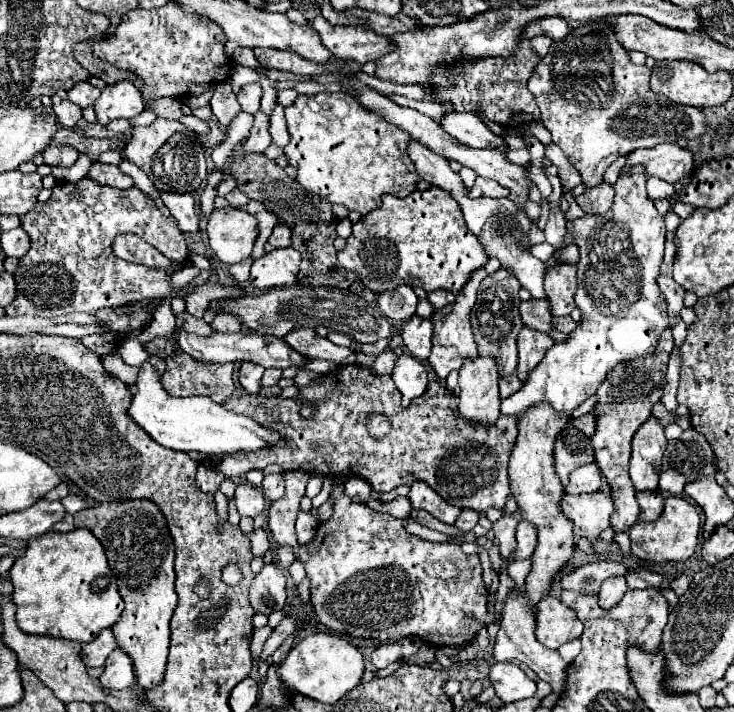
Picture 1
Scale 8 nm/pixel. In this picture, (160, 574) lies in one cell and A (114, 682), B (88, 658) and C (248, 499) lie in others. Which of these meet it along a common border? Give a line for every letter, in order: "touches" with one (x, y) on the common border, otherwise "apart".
A: touches (130, 658)
B: touches (114, 636)
C: apart

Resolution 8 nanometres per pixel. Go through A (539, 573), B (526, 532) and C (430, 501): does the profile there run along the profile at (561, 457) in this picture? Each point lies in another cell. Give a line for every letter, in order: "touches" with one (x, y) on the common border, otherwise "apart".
A: touches (553, 454)
B: apart
C: apart

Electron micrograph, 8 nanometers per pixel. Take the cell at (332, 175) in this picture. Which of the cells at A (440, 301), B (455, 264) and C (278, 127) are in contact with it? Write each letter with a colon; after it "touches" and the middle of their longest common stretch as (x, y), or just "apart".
A: apart
B: touches (385, 194)
C: touches (286, 127)

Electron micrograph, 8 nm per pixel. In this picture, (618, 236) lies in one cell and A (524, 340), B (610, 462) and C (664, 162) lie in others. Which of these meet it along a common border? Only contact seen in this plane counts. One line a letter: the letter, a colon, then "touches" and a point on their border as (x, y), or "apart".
A: touches (539, 362)
B: touches (605, 378)
C: touches (642, 166)

